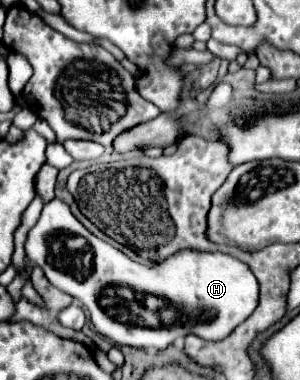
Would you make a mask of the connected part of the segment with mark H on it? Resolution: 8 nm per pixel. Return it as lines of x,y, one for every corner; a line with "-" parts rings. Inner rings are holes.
53,198
51,202
47,202
45,204
45,208
43,208
43,212
41,212
41,218
37,220
37,224
29,230
29,236
27,236
27,242
25,242
25,254
29,256
29,260
31,260
31,264
33,266
41,266
43,268
43,272
45,272
45,276
49,278
49,282
51,284
55,284
59,290
63,290
63,292
67,292
67,294
71,294
73,298
79,298
81,300
81,304
87,308
87,312
89,312
89,318
91,318
91,322
93,322
93,326
95,326
95,330
99,332
99,334
103,334
103,336
107,336
109,340
113,340
115,344
121,344
121,346
133,346
133,348
143,348
143,350
155,350
155,352
159,352
159,350
165,350
169,344
173,344
177,338
181,338
181,336
187,336
187,334
195,334
195,336
199,336
199,338
203,338
203,340
223,340
225,336
229,336
243,320
247,320
249,318
249,314
257,308
257,304
259,304
259,284
257,284
257,278
253,276
253,272
249,272
249,266
245,264
245,262
241,262
241,260
237,260
235,256
231,256
231,254
223,254
223,252
201,252
201,250
191,250
191,248
185,248
185,250
181,250
181,252
175,252
175,254
171,254
169,256
169,260
165,258
163,262
157,262
157,264
153,264
153,266
145,266
145,264
139,264
139,262
133,262
131,258
127,258
123,252
119,252
117,248
113,248
111,244
107,244
107,242
103,242
103,240
99,240
97,236
93,236
73,214
71,214
71,210
69,210
69,206
65,204
65,202
61,202
61,200
57,200
57,198
-
121,284
128,284
128,286
135,292
141,292
143,294
152,294
156,297
160,296
169,296
169,300
179,308
179,310
183,310
183,312
209,312
209,320
211,322
205,322
205,324
183,324
183,326
173,326
173,328
141,328
141,326
133,326
133,324
127,324
127,322
123,322
123,316
121,316
121,306
119,306
119,302
117,302
117,292
113,290
115,286
121,286
-
107,288
111,288
113,290
113,294
105,294
105,296
109,296
107,298
107,304
105,304
105,298
103,298
103,292
107,290

